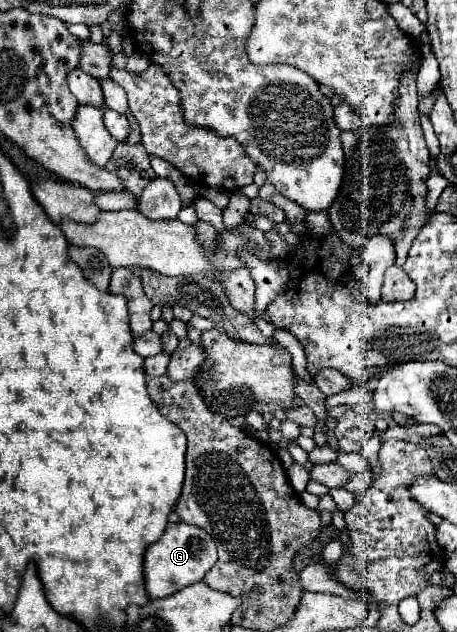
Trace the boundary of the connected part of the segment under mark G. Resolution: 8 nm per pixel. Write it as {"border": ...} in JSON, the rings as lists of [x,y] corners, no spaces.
{"border":[[[169,523],[163,531],[161,539],[153,545],[149,545],[145,553],[145,585],[151,599],[163,599],[177,591],[181,591],[187,585],[203,581],[205,573],[215,565],[217,561],[217,547],[203,529],[187,523]]]}

